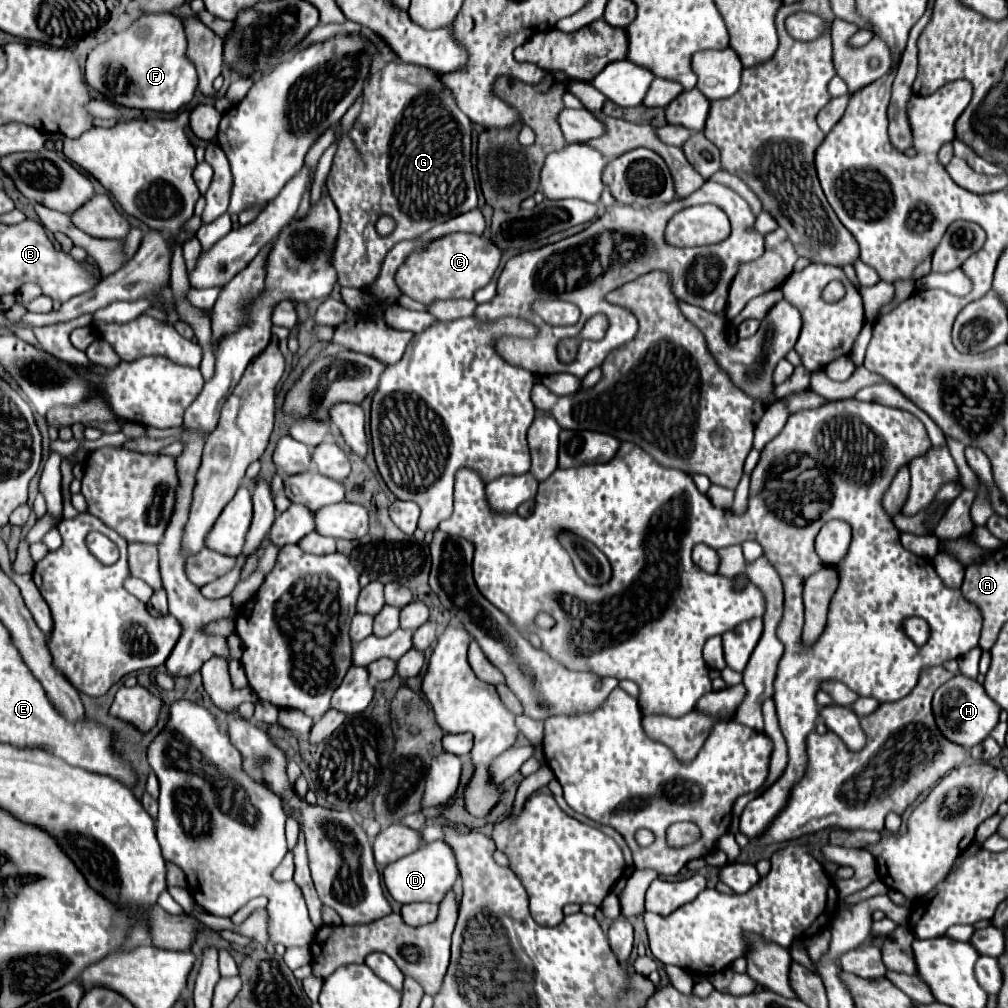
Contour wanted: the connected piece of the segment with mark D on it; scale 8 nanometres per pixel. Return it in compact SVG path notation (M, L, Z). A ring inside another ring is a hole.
M434 841L424 845L420 851L414 851L396 863L390 863L384 873L384 883L388 893L398 903L416 903L416 901L428 901L428 903L440 903L444 899L444 893L452 889L456 877L458 877L458 865L454 851L444 841Z

